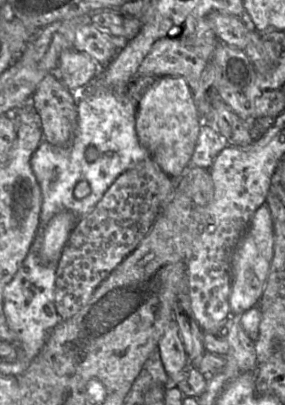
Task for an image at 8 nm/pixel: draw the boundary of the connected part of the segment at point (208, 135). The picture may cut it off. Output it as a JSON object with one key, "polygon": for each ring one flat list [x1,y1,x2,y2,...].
{"polygon":[[201,122,189,167,210,169,216,156,227,146,226,139,212,126]]}

